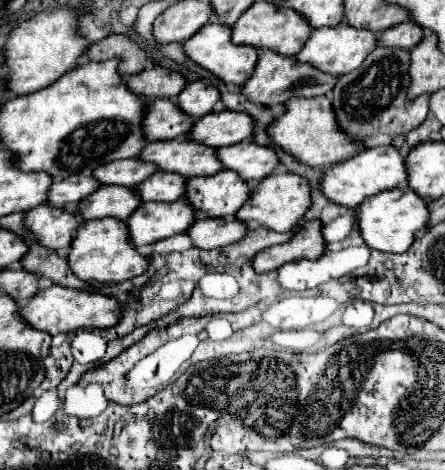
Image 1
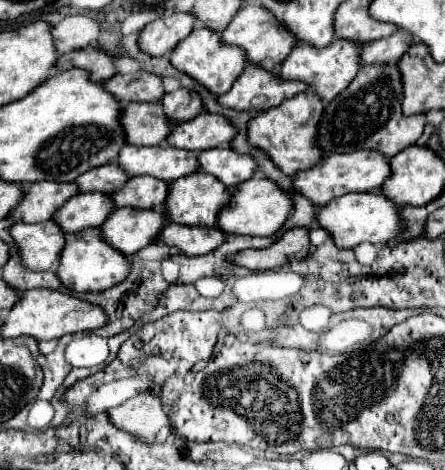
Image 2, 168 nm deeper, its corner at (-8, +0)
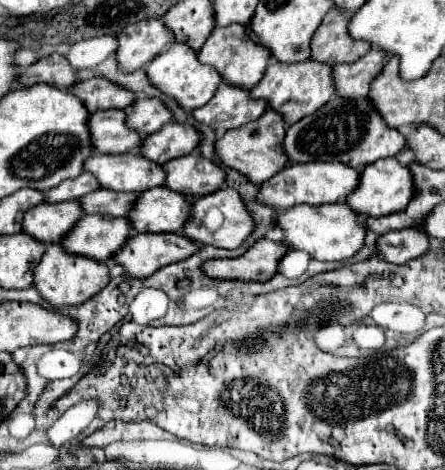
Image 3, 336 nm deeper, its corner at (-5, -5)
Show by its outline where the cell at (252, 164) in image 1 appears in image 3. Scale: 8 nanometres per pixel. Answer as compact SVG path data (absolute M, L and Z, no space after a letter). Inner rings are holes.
M201 153L173 159L163 167L167 171L165 187L185 193L189 197L209 195L221 189L221 185L225 183L225 171Z

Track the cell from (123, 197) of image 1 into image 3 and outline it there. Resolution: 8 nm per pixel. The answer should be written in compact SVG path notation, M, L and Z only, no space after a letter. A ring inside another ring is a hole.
M79 201L41 203L33 207L33 211L27 211L25 233L41 239L43 243L57 243L79 223L83 215Z

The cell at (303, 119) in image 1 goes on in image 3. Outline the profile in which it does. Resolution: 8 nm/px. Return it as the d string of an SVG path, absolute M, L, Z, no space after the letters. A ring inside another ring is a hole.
M267 109L259 119L245 123L237 129L227 131L223 137L217 139L217 155L227 167L233 167L241 171L249 181L261 185L267 179L271 179L275 173L283 171L285 165L289 163L289 157L285 157L283 149L283 139L285 139L285 119L281 113Z

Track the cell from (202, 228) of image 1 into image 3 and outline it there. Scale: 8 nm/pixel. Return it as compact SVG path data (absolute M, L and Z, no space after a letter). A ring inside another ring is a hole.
M135 233L113 259L125 267L125 273L129 277L143 279L143 277L153 275L157 269L165 265L187 259L195 251L199 251L199 245L193 243L191 239L185 239L183 233Z

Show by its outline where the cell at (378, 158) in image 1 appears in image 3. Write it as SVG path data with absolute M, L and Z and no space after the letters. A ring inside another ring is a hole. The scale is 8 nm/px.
M297 163L287 165L281 173L273 175L269 181L265 181L259 189L257 199L273 209L291 209L301 203L309 205L321 205L321 203L337 203L345 201L349 193L353 193L359 185L361 171L345 165L345 163Z

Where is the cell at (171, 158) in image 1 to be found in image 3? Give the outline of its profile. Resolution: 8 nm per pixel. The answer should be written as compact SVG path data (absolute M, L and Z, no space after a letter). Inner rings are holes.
M99 153L85 163L85 169L97 177L101 187L111 191L143 193L165 183L165 169L159 163L145 159L141 153Z

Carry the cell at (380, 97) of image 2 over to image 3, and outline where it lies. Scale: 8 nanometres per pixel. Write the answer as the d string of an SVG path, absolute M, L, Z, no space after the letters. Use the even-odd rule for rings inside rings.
M333 95L329 103L317 109L313 115L303 117L287 129L285 137L285 153L289 155L289 163L307 163L307 161L341 161L349 163L355 169L363 169L381 157L391 157L401 153L405 147L405 135L397 129L391 129L373 101L369 97L363 99L347 99L341 95Z

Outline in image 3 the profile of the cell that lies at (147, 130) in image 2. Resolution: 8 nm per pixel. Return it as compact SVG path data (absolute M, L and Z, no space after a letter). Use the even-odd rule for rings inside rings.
M121 109L93 113L89 117L89 131L93 131L93 143L97 143L97 151L101 153L127 153L141 149L143 143L143 137L129 129L125 111Z

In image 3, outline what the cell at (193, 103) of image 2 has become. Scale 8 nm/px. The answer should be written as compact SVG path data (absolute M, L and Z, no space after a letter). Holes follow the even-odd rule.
M139 97L127 109L127 123L143 137L159 131L163 125L173 121L173 113L157 97Z

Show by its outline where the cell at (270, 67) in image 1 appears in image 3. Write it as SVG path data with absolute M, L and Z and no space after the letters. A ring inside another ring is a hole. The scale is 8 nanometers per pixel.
M223 81L217 95L213 95L213 99L203 107L195 109L193 117L217 131L227 131L259 119L263 111L267 111L265 99L253 99L247 89Z

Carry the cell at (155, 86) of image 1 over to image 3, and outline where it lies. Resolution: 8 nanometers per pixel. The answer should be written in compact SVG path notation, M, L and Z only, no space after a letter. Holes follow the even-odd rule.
M87 79L79 81L71 89L81 101L85 101L85 107L95 113L101 109L127 109L135 101L135 93L109 81L109 79Z

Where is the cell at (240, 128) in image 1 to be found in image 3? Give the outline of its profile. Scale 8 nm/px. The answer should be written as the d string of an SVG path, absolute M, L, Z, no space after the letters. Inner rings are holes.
M167 123L165 127L161 127L161 131L143 139L141 153L147 159L163 165L169 159L177 159L197 151L201 143L203 135L195 127L181 123Z

